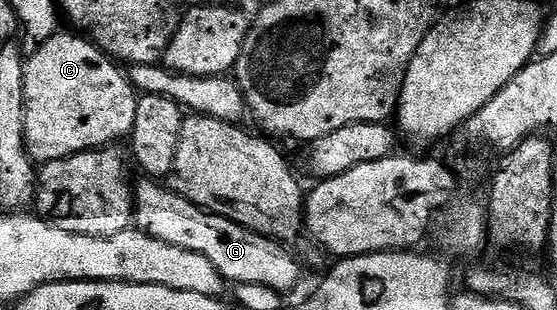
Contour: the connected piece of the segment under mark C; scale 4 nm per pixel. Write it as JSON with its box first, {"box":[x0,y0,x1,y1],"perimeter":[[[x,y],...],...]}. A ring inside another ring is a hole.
{"box":[25,33,139,165],"perimeter":[[[58,33],[52,35],[43,46],[37,48],[25,59],[25,150],[28,151],[29,158],[37,165],[50,163],[80,151],[95,151],[99,147],[116,144],[118,142],[116,139],[121,139],[124,135],[125,139],[132,132],[135,125],[139,95],[138,92],[134,91],[133,84],[129,82],[126,72],[116,62],[111,61],[109,56],[102,53],[98,47],[94,46],[88,38],[82,37],[77,33],[72,34],[64,35],[64,33]]]}

